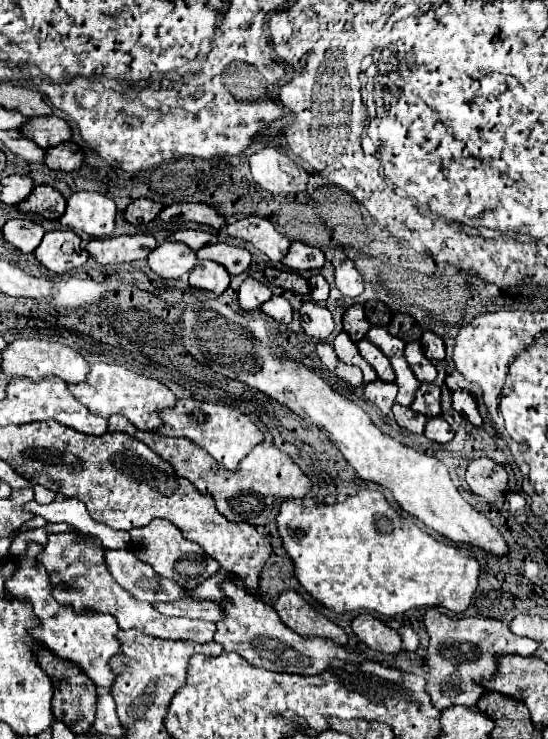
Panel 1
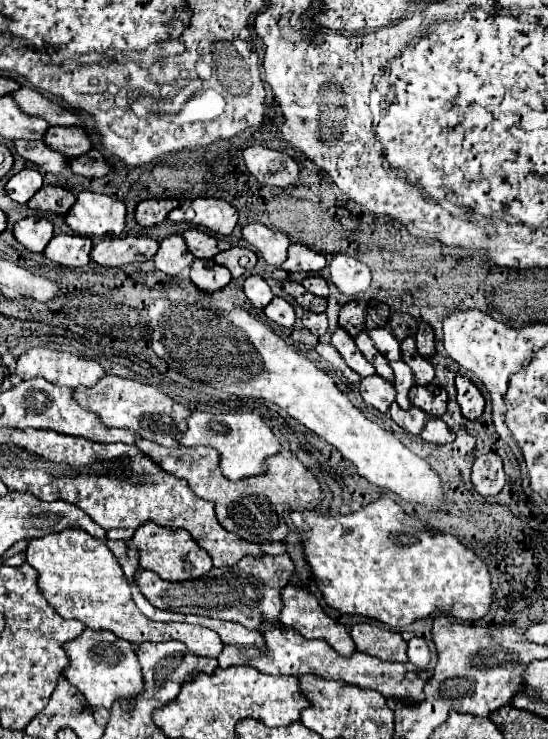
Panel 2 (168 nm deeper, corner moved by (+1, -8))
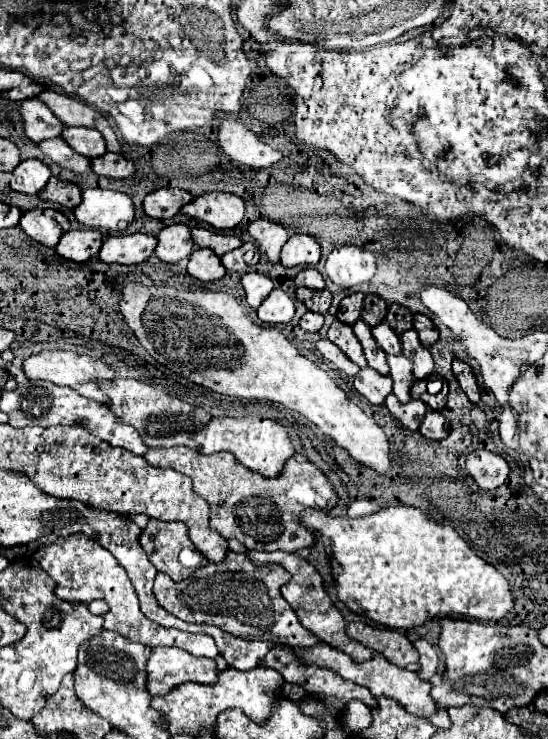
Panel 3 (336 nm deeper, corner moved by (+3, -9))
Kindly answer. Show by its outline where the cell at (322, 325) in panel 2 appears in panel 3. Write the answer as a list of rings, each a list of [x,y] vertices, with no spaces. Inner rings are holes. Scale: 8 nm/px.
[[[306,311],[304,317],[300,319],[300,327],[306,331],[320,331],[322,323],[324,323],[324,317],[320,313],[312,313],[312,311]]]

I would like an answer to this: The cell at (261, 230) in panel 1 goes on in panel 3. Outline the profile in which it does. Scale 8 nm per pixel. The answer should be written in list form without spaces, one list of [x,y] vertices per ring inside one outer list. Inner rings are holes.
[[[258,219],[248,225],[248,233],[266,251],[266,255],[272,263],[280,261],[280,251],[290,237],[284,225],[268,221],[268,219]]]

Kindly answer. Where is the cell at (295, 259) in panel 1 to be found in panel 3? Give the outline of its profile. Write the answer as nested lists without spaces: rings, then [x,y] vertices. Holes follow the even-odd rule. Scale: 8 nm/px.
[[[294,233],[282,249],[282,265],[284,267],[316,265],[318,261],[320,261],[320,245],[310,235]]]

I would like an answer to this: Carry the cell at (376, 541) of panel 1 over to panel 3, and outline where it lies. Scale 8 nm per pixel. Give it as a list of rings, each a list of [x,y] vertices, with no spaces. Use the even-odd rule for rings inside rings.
[[[396,505],[396,507],[386,507],[378,513],[372,513],[368,517],[362,517],[362,519],[350,519],[350,517],[332,517],[324,512],[322,509],[308,508],[302,511],[300,514],[301,522],[309,527],[316,535],[320,535],[322,539],[326,537],[328,541],[332,541],[334,545],[334,559],[332,559],[332,575],[336,579],[336,589],[338,589],[338,597],[340,601],[344,601],[348,605],[350,611],[374,621],[374,623],[380,623],[384,627],[390,627],[390,629],[410,629],[410,627],[418,627],[418,625],[424,625],[426,621],[434,619],[434,617],[466,617],[466,619],[474,619],[474,621],[500,621],[502,617],[506,617],[512,607],[514,607],[514,597],[512,597],[512,591],[510,591],[510,585],[506,581],[506,577],[496,569],[492,567],[490,563],[486,563],[482,557],[478,557],[470,547],[468,543],[454,531],[454,527],[448,527],[448,525],[440,525],[436,521],[432,521],[424,511],[416,509],[416,507],[410,507],[410,505]]]

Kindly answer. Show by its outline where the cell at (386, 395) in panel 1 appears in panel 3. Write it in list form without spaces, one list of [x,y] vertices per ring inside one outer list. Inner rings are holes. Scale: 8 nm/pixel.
[[[364,367],[354,377],[354,387],[358,393],[362,393],[370,403],[382,405],[386,395],[392,393],[392,379],[388,375],[380,375],[378,371],[372,371],[370,367]]]

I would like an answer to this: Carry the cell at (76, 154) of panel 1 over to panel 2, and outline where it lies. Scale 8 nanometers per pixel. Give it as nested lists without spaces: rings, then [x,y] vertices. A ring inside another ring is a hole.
[[[90,150],[78,158],[70,158],[68,164],[70,164],[74,174],[86,176],[86,178],[100,178],[100,176],[110,172],[106,158],[98,150]]]

